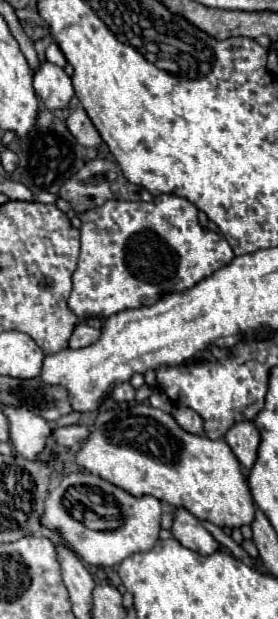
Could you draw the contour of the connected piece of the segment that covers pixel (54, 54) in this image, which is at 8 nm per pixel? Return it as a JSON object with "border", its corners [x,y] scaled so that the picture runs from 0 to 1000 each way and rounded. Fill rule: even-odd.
{"border":[[[183,69],[183,73],[169,76],[169,95],[176,95],[183,102],[198,102],[198,105],[219,105],[219,108],[241,105],[241,95],[234,95],[234,89],[219,86],[219,79],[212,79],[205,69]]]}

